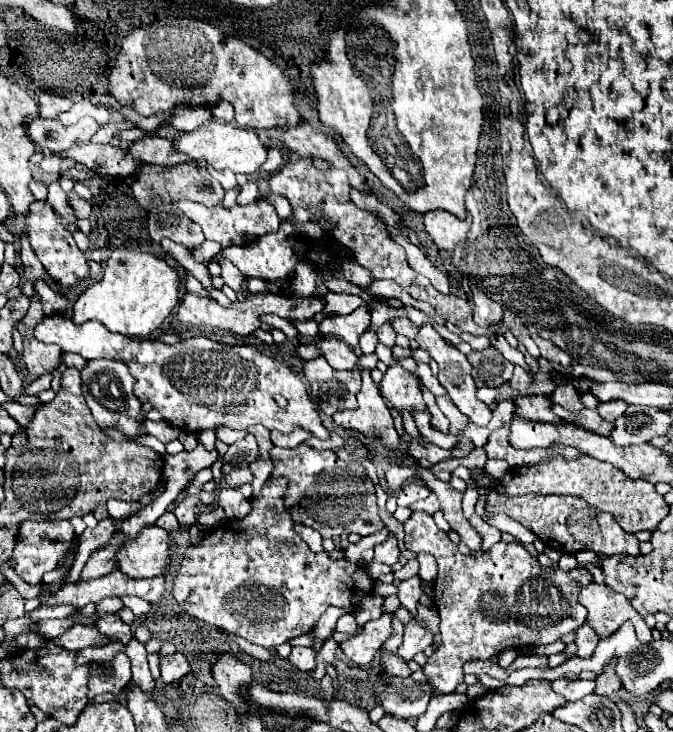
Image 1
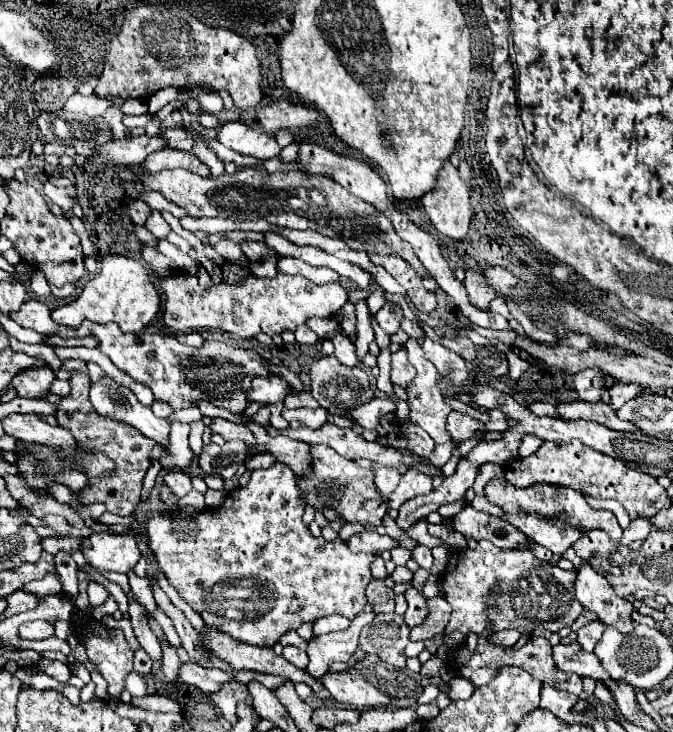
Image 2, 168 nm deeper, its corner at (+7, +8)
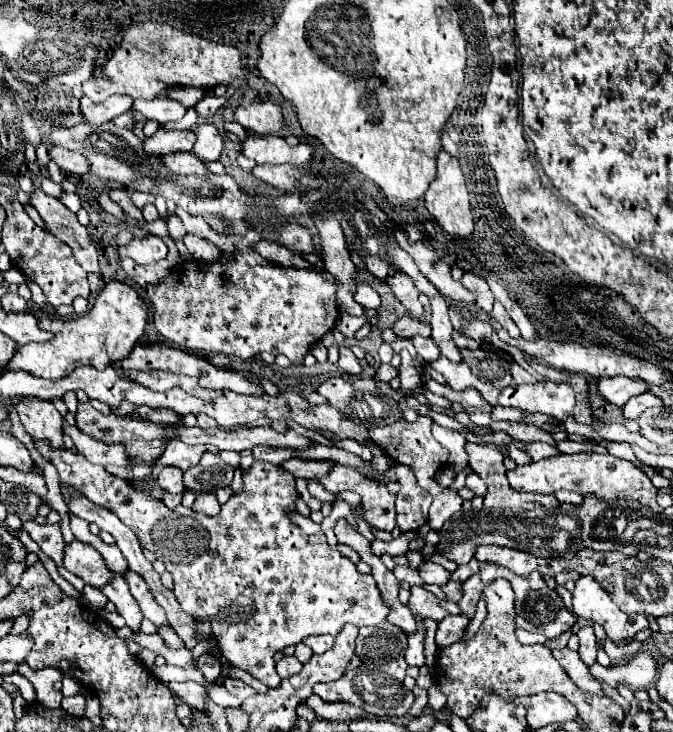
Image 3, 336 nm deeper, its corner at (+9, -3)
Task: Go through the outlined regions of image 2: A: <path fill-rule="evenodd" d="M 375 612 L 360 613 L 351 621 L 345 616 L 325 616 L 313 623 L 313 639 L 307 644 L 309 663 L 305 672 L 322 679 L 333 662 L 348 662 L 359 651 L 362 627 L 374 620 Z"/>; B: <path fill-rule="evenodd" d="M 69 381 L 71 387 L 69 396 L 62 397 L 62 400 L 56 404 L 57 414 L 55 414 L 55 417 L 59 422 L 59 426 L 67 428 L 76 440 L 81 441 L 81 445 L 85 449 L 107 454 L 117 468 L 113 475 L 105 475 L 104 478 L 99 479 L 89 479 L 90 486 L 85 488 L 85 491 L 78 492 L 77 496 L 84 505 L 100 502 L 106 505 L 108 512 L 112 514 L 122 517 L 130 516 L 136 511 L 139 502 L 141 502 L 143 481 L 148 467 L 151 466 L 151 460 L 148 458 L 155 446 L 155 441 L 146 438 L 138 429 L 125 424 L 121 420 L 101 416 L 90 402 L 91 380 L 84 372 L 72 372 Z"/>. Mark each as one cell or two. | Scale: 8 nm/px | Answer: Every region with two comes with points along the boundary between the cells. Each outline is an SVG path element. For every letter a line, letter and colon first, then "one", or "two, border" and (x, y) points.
A: two, border (350, 621), (344, 629), (330, 631), (313, 637)
B: one

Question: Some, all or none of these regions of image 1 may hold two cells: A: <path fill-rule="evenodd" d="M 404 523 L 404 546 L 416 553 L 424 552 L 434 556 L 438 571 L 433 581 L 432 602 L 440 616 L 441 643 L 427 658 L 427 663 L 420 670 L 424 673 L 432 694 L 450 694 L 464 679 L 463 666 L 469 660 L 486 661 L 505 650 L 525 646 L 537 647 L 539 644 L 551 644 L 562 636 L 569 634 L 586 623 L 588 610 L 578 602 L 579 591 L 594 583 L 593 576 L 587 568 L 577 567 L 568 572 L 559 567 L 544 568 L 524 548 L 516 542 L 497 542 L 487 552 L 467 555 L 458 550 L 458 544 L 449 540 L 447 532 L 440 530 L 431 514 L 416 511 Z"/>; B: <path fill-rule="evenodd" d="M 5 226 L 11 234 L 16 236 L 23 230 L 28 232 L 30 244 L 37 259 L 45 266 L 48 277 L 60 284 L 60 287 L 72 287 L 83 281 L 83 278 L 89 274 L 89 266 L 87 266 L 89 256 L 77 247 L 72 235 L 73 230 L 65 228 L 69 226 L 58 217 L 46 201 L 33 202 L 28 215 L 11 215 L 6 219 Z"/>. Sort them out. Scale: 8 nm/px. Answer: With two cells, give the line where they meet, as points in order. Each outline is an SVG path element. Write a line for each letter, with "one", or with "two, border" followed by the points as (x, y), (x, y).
A: one
B: one

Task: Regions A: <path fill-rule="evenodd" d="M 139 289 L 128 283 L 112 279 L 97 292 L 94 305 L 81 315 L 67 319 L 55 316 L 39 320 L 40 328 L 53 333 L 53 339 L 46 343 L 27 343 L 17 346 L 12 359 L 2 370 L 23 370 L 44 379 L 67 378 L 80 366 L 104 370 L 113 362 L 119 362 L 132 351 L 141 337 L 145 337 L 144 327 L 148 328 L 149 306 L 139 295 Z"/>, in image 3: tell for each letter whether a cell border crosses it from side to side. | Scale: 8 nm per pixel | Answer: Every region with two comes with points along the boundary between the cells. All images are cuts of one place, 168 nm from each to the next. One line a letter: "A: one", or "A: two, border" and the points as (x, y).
A: one

